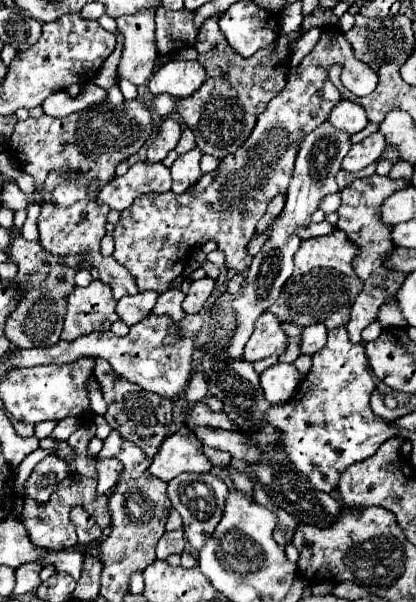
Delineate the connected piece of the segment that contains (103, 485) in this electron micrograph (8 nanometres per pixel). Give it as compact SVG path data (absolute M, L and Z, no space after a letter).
M99 459L97 461L97 493L103 495L105 491L109 491L117 481L119 481L119 475L123 473L123 463L119 463L119 459Z

